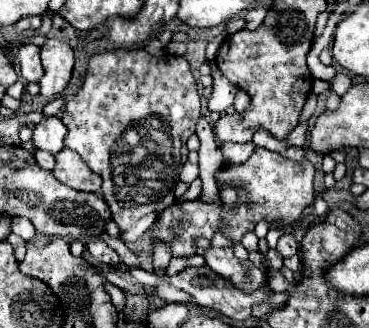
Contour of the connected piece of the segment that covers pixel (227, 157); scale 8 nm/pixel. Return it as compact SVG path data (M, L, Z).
M252 141L248 143L222 143L222 155L224 155L224 161L230 163L230 165L236 165L236 163L244 163L250 155L252 155Z

